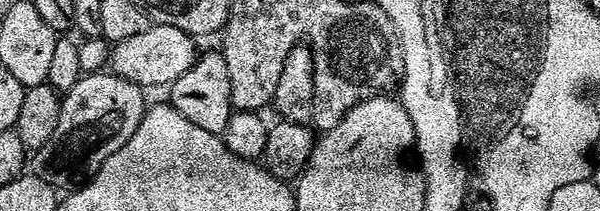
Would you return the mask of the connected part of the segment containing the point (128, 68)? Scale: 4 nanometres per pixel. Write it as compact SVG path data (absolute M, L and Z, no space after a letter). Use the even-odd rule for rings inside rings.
M148 24L145 32L138 36L129 36L129 40L121 40L110 47L109 70L112 74L120 74L125 80L135 82L138 86L163 86L177 81L189 69L197 57L196 39L190 34L181 32L181 28L169 24Z

